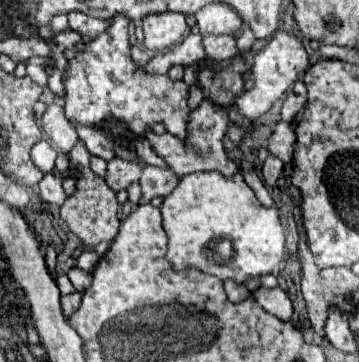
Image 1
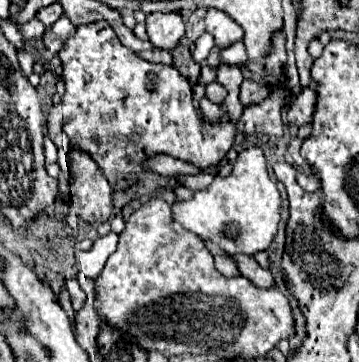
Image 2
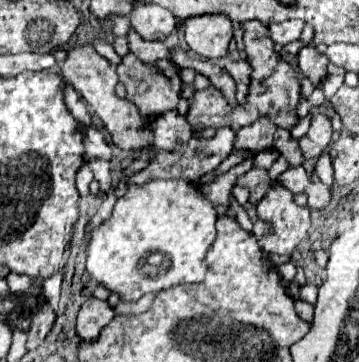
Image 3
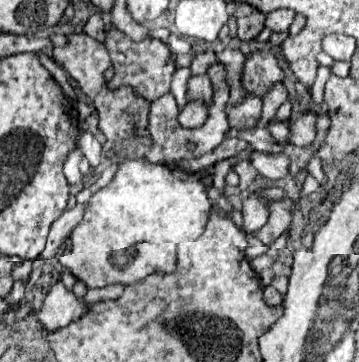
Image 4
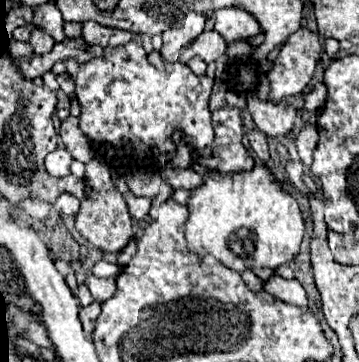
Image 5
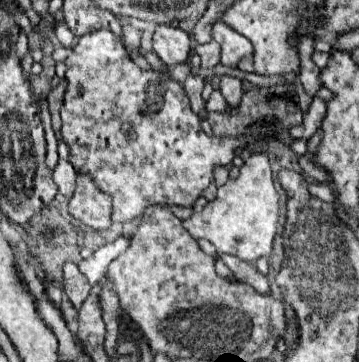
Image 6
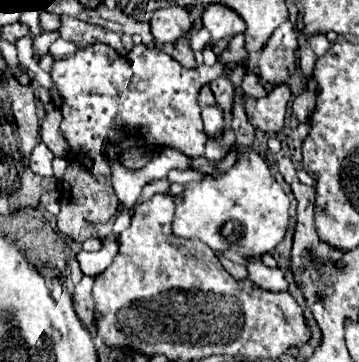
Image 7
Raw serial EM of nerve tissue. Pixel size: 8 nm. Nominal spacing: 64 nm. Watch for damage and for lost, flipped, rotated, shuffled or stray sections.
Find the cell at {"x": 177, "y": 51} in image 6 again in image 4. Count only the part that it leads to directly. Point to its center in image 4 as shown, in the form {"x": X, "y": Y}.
{"x": 202, "y": 18}

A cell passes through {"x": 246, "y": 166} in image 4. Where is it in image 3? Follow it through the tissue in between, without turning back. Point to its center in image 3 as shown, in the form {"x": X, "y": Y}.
{"x": 255, "y": 180}

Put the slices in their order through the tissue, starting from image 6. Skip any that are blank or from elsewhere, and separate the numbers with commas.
6, 2, 7, 5, 1, 3, 4

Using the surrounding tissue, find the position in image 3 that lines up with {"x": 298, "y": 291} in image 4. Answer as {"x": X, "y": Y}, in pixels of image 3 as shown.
{"x": 332, "y": 302}

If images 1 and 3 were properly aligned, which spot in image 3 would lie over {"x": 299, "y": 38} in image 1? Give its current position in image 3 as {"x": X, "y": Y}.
{"x": 72, "y": 46}

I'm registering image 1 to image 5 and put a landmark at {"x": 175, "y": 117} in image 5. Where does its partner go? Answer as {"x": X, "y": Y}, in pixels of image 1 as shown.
{"x": 156, "y": 121}

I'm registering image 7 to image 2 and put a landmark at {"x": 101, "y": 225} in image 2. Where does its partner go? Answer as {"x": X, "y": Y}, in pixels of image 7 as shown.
{"x": 107, "y": 224}

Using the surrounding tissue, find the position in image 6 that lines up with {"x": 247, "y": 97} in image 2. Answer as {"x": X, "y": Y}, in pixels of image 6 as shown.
{"x": 249, "y": 107}

